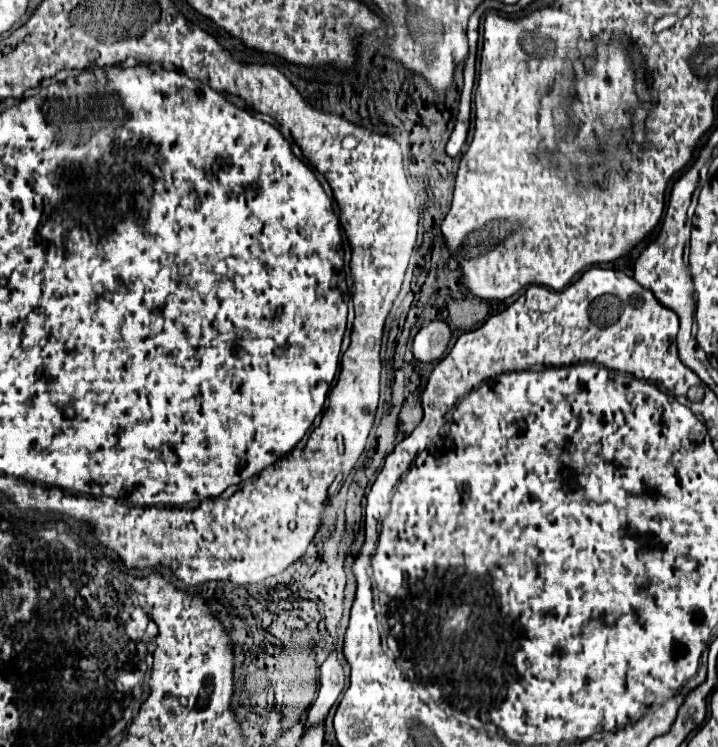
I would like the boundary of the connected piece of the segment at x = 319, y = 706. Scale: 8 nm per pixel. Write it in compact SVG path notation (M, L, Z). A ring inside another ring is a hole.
M336 646L332 648L332 652L328 654L326 662L320 666L320 688L318 688L318 698L314 700L314 704L308 710L308 722L306 728L310 724L316 724L318 720L324 720L328 710L332 708L332 704L336 702L336 698L340 696L340 692L344 690L344 668L338 662L338 650Z

